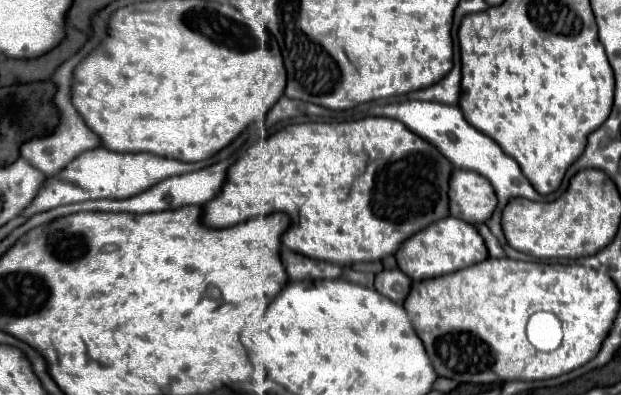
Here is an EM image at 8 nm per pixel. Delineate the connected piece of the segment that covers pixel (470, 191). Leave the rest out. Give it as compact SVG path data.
M454 170L450 176L448 212L454 218L466 220L468 224L484 222L496 208L494 190L476 172Z

